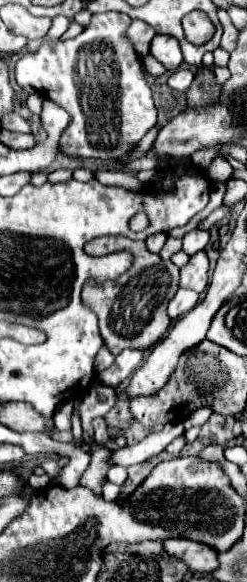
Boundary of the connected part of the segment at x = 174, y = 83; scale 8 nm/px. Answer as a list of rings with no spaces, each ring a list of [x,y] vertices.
[[[177,69],[175,73],[171,73],[167,85],[169,85],[171,89],[175,89],[175,91],[187,93],[187,91],[189,91],[189,85],[191,85],[191,81],[193,81],[193,77],[195,77],[195,75],[193,75],[191,69]]]

